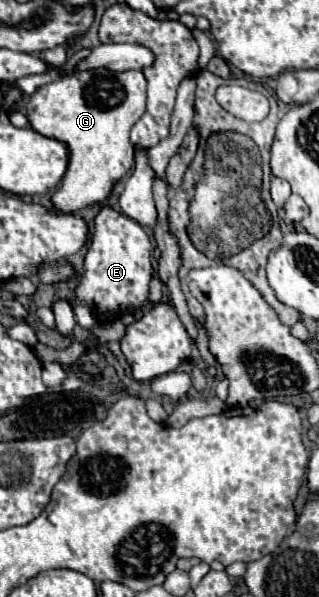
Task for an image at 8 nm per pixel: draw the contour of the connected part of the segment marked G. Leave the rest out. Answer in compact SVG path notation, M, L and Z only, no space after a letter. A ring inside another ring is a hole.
M96 68L92 70L92 76L90 74L82 76L80 72L74 72L70 76L64 76L60 80L40 86L28 98L26 116L28 116L30 128L40 132L42 136L50 136L66 142L70 150L68 170L52 196L52 202L60 212L64 214L76 212L94 202L106 200L114 182L120 180L134 166L134 146L130 142L130 128L142 118L144 106L146 106L146 78L142 70L126 70L116 74L112 70Z

